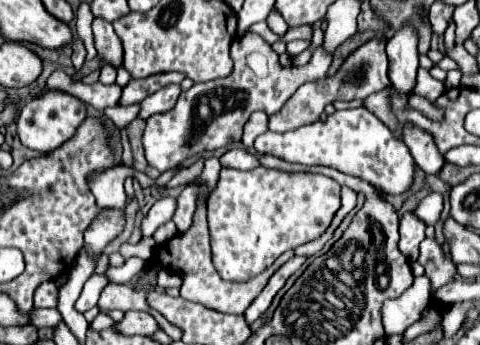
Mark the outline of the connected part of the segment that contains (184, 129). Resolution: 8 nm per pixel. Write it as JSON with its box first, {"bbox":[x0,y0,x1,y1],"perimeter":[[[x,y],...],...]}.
{"bbox":[142,32,332,172],"perimeter":[[[246,32],[242,38],[232,42],[230,56],[234,62],[230,76],[210,80],[208,84],[194,84],[190,90],[180,94],[172,110],[148,118],[142,142],[150,168],[164,172],[190,156],[196,158],[230,142],[240,142],[242,126],[254,110],[262,110],[266,114],[278,112],[282,104],[298,90],[298,86],[326,78],[332,62],[332,56],[328,56],[320,46],[312,52],[312,60],[306,66],[282,68],[272,46],[252,32]]]}

